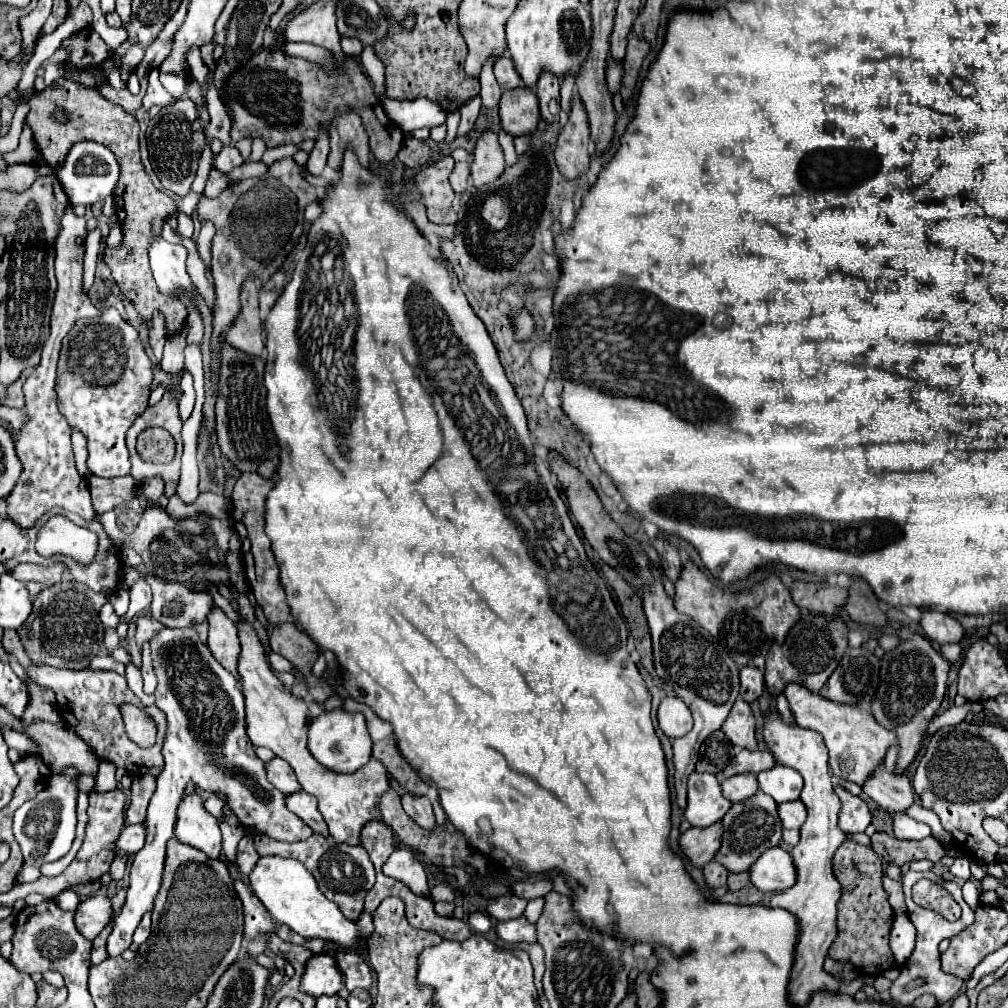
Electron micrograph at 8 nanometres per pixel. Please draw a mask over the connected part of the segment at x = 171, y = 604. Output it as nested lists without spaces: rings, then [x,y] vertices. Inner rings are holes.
[[[130,567],[128,572],[125,573],[124,584],[130,588],[139,579],[150,582],[150,588],[152,588],[152,604],[150,604],[148,614],[154,620],[158,620],[160,624],[168,626],[168,628],[198,628],[200,622],[210,612],[210,608],[214,606],[214,602],[212,602],[212,598],[208,594],[204,594],[204,592],[192,592],[188,586],[178,584],[178,582],[168,582],[168,580],[160,580],[160,578],[148,576],[148,574],[144,574],[142,570],[138,570],[136,567]]]

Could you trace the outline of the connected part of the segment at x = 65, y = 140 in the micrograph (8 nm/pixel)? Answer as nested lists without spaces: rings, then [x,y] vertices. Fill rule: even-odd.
[[[58,78],[54,86],[28,98],[28,104],[30,104],[30,112],[26,116],[26,124],[32,128],[34,140],[38,142],[38,148],[48,166],[52,168],[62,166],[62,160],[66,158],[72,144],[80,140],[100,142],[116,154],[116,160],[120,164],[120,180],[118,180],[116,190],[120,192],[116,192],[114,204],[116,204],[116,214],[118,214],[118,222],[122,226],[124,238],[118,246],[104,248],[104,262],[110,268],[112,278],[118,284],[120,292],[132,302],[138,314],[144,316],[148,328],[152,326],[152,312],[160,310],[166,318],[168,336],[178,334],[186,322],[186,308],[174,296],[158,292],[154,276],[150,274],[150,264],[148,264],[148,254],[146,254],[148,236],[152,236],[152,232],[160,232],[162,222],[166,222],[166,218],[176,212],[176,204],[170,196],[156,190],[150,176],[144,172],[144,166],[140,162],[140,150],[138,150],[140,128],[138,128],[136,118],[128,114],[126,110],[122,110],[120,106],[104,100],[98,94],[98,90],[94,92],[94,88],[74,82],[74,80],[66,80],[66,78]],[[56,108],[64,108],[70,114],[68,124],[54,122],[52,112]]]

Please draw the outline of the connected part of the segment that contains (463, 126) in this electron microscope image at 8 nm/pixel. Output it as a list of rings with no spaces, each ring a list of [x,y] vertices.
[[[479,95],[460,107],[461,120],[457,130],[457,137],[466,135],[473,128],[481,107],[482,102]]]

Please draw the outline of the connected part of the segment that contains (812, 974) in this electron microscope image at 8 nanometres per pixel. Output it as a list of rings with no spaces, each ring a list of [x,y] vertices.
[[[778,712],[766,714],[764,724],[764,740],[768,744],[768,750],[776,756],[776,760],[784,766],[794,768],[804,778],[804,788],[800,794],[800,800],[804,802],[808,810],[808,818],[800,832],[800,842],[792,850],[794,866],[798,872],[798,880],[792,888],[778,892],[772,896],[770,906],[784,908],[792,912],[800,920],[800,938],[796,944],[796,956],[794,956],[794,968],[790,974],[790,1000],[798,1006],[804,1006],[810,1000],[810,994],[820,988],[830,990],[842,990],[846,994],[854,994],[858,988],[864,986],[862,978],[854,978],[852,984],[842,984],[832,974],[826,974],[822,968],[822,962],[826,958],[826,952],[830,944],[836,938],[838,924],[836,924],[836,904],[840,900],[842,886],[836,882],[834,870],[832,870],[832,858],[834,852],[846,842],[848,834],[844,834],[838,828],[838,810],[840,802],[832,788],[832,774],[828,768],[828,750],[824,746],[824,740],[820,734],[812,730],[804,730],[800,726],[788,726],[782,722]]]

